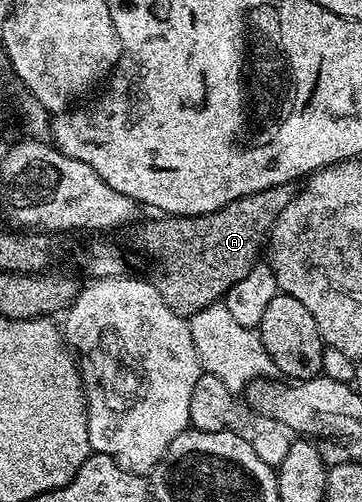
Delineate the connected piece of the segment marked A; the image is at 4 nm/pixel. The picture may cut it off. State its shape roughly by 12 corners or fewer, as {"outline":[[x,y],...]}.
{"outline":[[297,190],[142,220],[163,303],[189,319],[262,260]]}

